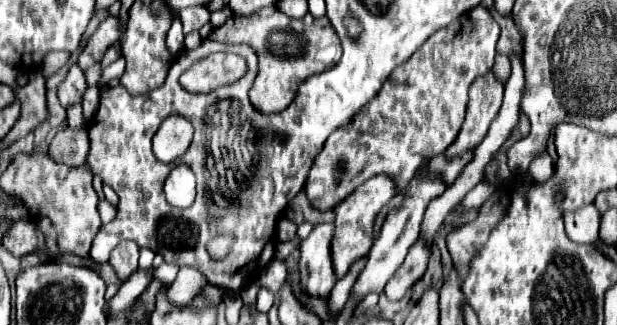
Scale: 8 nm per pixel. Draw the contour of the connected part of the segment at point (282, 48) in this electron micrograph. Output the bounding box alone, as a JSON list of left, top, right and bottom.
[233,16,341,114]

